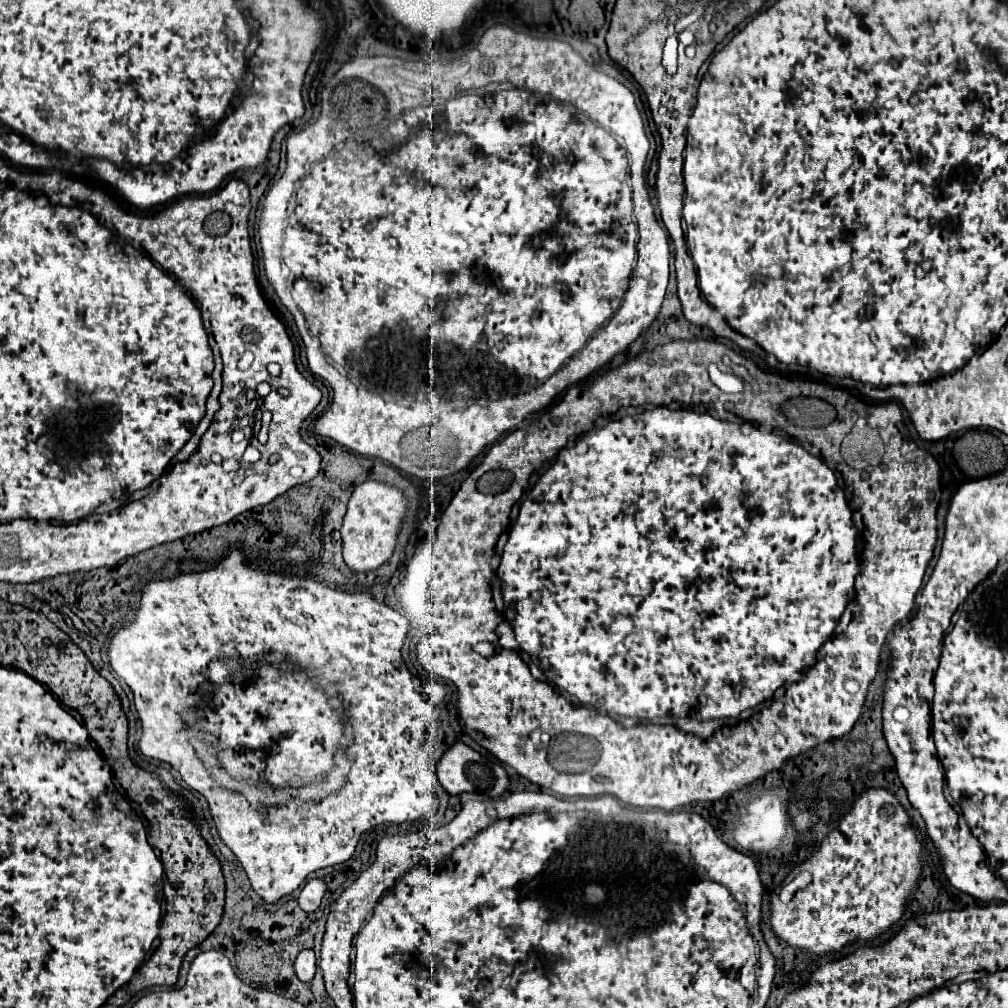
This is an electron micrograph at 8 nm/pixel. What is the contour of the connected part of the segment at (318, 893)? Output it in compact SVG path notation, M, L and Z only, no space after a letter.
M321 878L309 880L309 882L303 886L303 890L301 890L299 898L297 898L297 900L299 900L299 906L301 906L305 912L315 912L315 910L319 908L319 904L321 904L325 892L327 892L327 884L325 884Z

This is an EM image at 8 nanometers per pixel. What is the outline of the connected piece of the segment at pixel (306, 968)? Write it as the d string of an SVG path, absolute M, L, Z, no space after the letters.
M311 948L299 952L299 956L295 960L295 974L307 984L315 976L315 952Z

